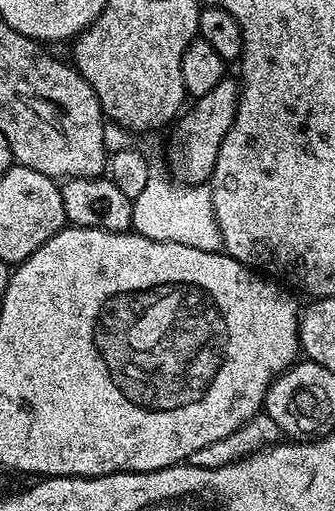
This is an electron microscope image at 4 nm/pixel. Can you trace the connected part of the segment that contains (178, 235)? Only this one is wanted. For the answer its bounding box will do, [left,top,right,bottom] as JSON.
[132,172,222,252]

